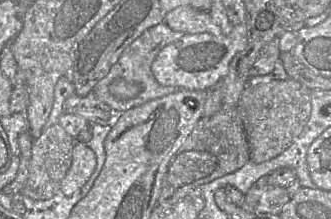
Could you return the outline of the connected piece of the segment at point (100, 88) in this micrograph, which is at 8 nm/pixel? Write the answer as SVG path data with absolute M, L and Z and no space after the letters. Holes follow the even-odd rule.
M164 22L146 30L128 48L124 50L117 63L113 65L109 73L96 84L92 92L100 101L106 103L110 107L111 112L115 115L121 114L140 105L144 105L149 101L180 92L179 89L181 88L160 85L153 76L151 65L158 53L165 46L178 41L184 35L185 34L182 32L171 30ZM116 79L124 79L127 82L137 83L141 86L140 93L135 98L129 100L119 100L115 98L110 94L109 86Z

